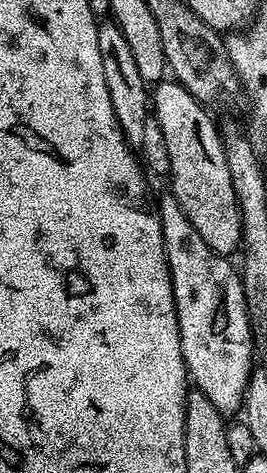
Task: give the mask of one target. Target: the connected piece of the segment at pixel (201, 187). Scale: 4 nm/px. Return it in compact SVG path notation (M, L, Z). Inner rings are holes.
M166 78L151 92L151 116L163 130L163 140L167 142L167 154L171 154L168 179L173 180L171 194L179 202L183 214L195 226L195 231L203 237L203 242L211 246L220 256L232 257L241 247L241 211L235 198L235 186L231 186L231 174L227 170L223 132L209 117L210 109L200 104L187 89L172 78Z

